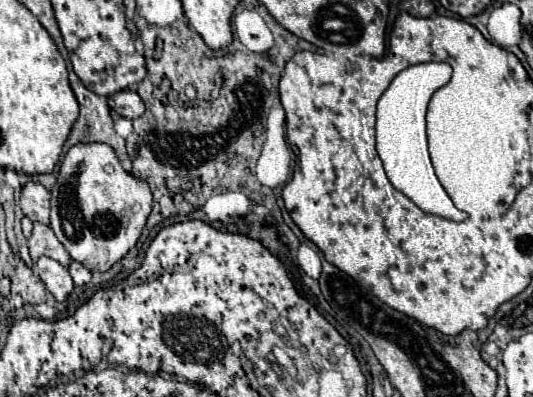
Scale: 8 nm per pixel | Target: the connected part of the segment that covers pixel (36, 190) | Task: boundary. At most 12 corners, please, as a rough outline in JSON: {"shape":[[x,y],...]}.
{"shape":[[29,180],[21,188],[19,206],[31,222],[49,224],[51,194]]}

